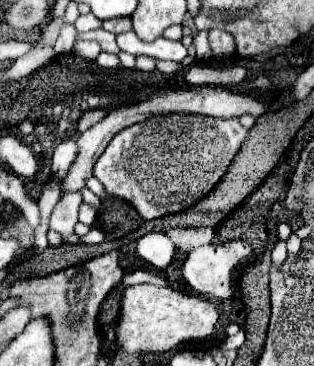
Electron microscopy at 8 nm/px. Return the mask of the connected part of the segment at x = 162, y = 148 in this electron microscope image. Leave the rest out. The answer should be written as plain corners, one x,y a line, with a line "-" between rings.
155,115
143,123
135,123
119,131
105,153
95,163
95,177
105,185
109,195
131,203
143,219
157,219
185,211
205,197
227,171
233,155
247,137
247,129
237,119
215,119
205,115

